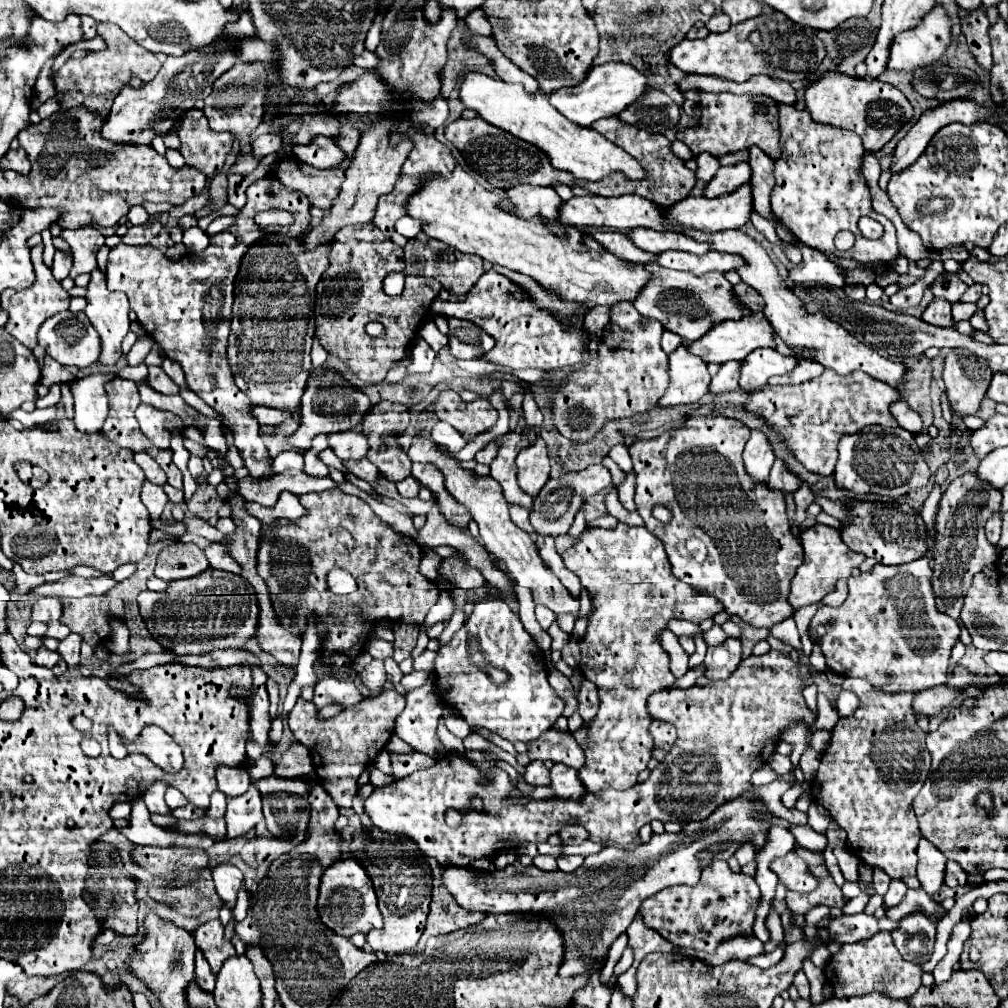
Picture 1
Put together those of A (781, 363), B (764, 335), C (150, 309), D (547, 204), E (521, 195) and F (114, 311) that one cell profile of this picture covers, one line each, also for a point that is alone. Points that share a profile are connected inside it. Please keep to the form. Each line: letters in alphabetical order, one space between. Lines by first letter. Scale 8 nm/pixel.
A
B
C
D E
F

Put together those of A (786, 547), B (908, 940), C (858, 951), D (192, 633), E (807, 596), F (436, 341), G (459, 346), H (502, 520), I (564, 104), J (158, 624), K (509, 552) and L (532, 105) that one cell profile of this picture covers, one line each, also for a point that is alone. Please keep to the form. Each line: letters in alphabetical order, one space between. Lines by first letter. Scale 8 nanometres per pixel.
A
B
C
D J
E
F
G
H K
I
L

